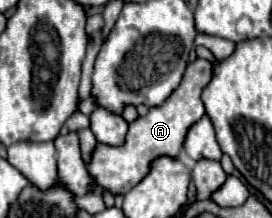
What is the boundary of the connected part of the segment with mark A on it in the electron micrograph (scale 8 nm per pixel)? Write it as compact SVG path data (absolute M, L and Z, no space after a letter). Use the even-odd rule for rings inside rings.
M195 59L187 65L185 77L181 85L167 97L167 101L159 107L151 107L145 117L137 117L133 123L129 123L129 131L125 135L125 145L101 145L97 143L91 159L87 161L87 171L95 185L99 185L101 193L113 193L113 195L125 195L129 189L133 189L147 173L153 159L161 155L177 157L181 153L181 145L185 139L187 129L205 113L205 107L201 103L201 89L211 79L211 65L205 59Z

